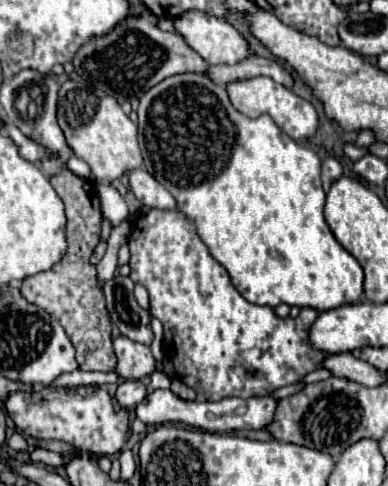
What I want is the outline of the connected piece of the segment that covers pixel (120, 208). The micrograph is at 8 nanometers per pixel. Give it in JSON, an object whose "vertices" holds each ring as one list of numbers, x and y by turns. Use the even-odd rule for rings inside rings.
{"vertices":[[98,184,96,190,98,190,100,202,102,202,102,214,112,226,118,226,118,224,122,224,130,218,128,206,126,206,124,198,118,194,118,190,114,186]]}

